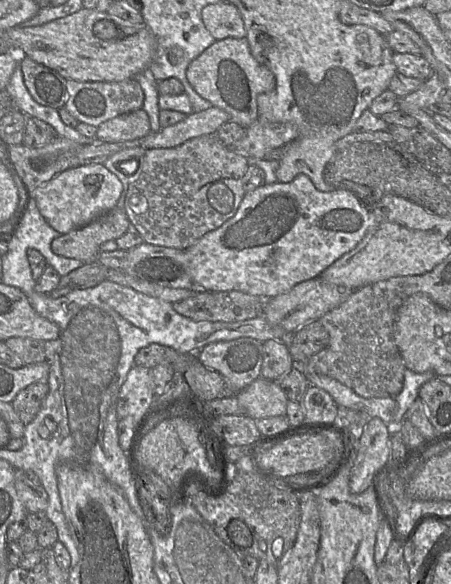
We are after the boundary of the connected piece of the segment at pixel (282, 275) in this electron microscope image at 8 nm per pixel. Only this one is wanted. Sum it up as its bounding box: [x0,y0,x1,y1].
[186,174,372,299]

